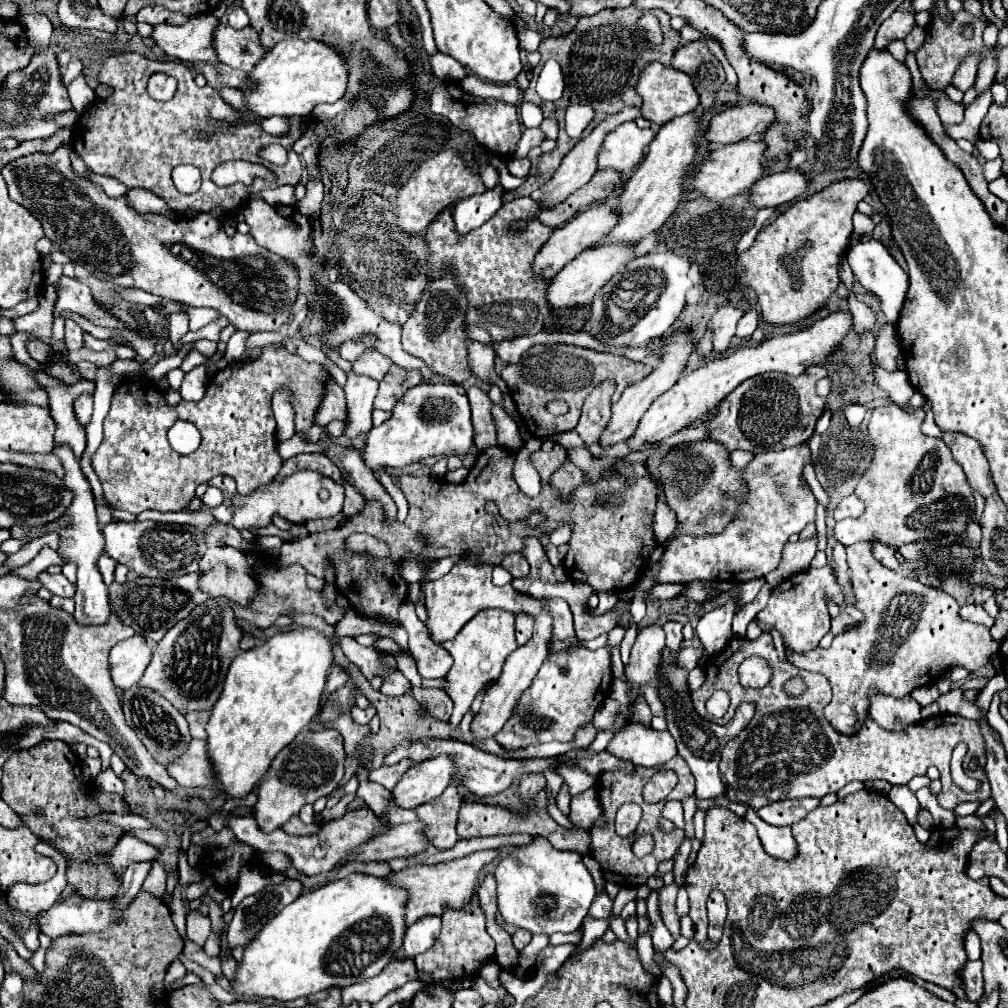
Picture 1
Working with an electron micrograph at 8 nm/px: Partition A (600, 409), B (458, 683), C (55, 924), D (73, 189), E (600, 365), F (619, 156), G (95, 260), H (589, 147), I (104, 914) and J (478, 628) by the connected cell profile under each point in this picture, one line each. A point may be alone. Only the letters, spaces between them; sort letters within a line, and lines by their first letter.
A
B J
C I
D G
E
F
H

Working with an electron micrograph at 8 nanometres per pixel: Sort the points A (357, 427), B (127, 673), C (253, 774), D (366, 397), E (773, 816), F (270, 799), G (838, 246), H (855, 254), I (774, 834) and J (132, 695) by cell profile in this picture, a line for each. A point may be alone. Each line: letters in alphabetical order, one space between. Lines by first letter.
A D
B
C
E
F
G
H
I
J

